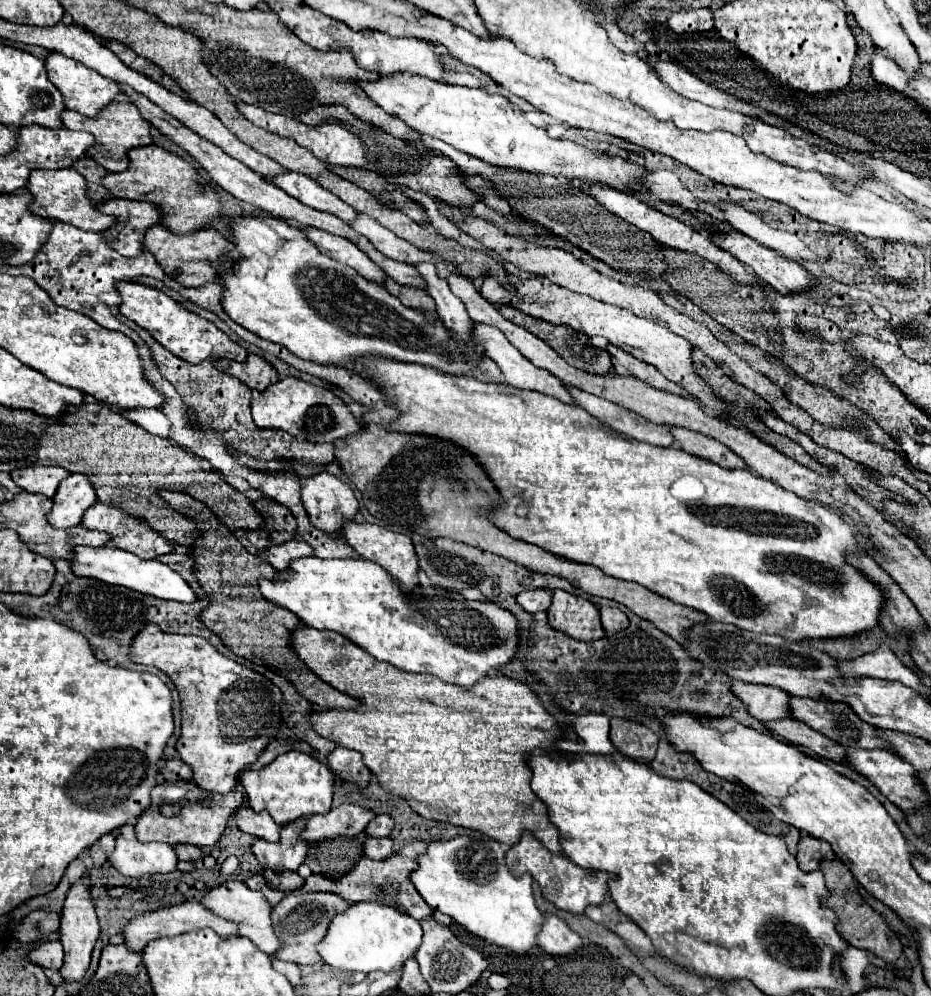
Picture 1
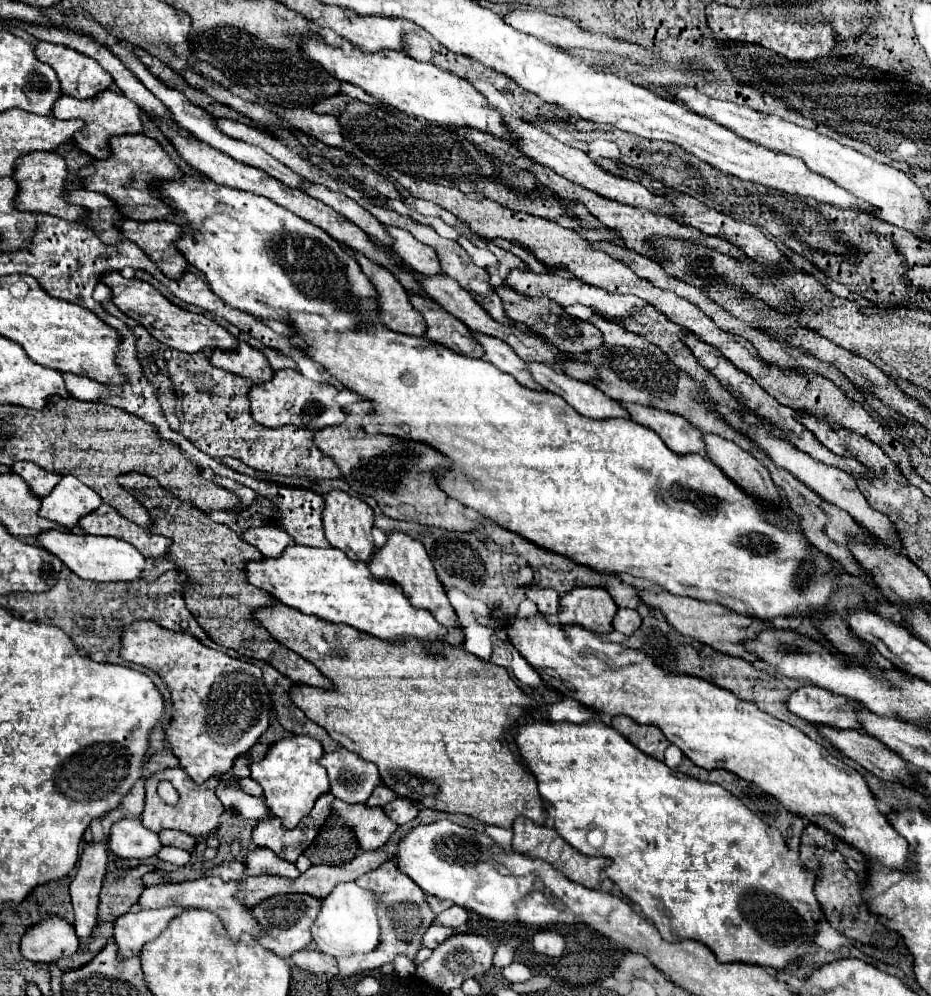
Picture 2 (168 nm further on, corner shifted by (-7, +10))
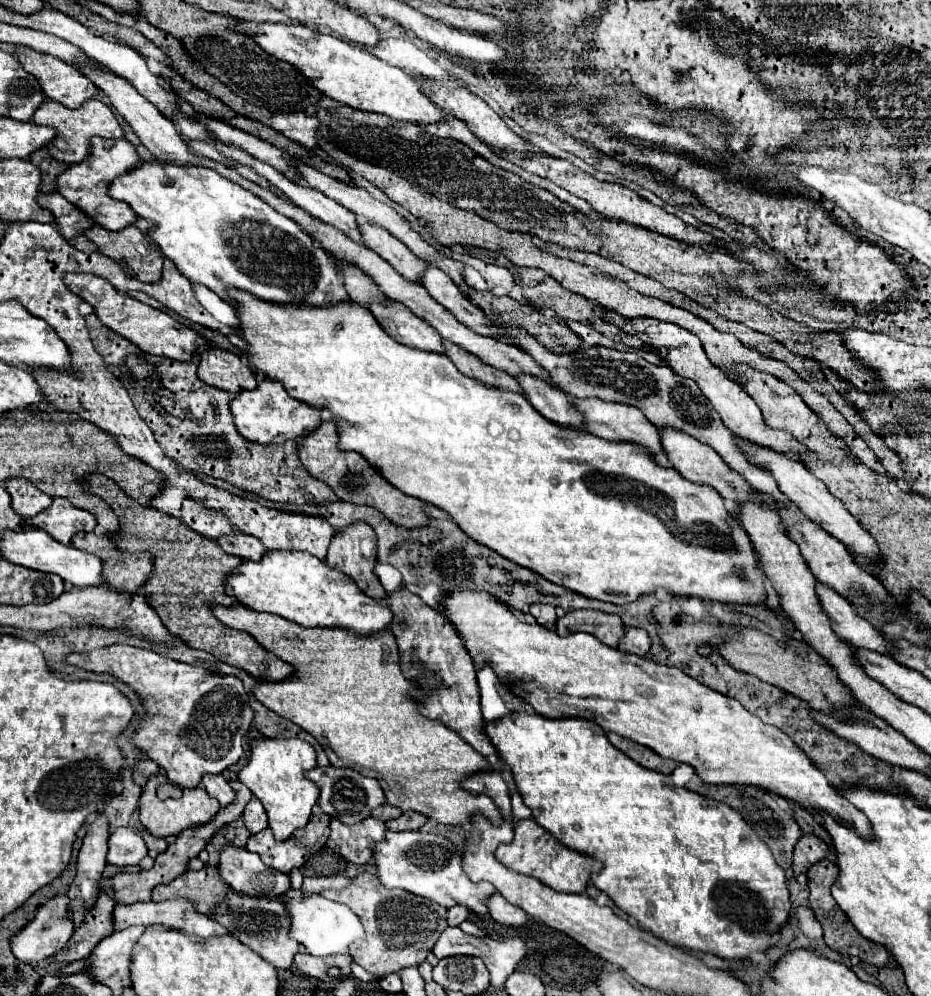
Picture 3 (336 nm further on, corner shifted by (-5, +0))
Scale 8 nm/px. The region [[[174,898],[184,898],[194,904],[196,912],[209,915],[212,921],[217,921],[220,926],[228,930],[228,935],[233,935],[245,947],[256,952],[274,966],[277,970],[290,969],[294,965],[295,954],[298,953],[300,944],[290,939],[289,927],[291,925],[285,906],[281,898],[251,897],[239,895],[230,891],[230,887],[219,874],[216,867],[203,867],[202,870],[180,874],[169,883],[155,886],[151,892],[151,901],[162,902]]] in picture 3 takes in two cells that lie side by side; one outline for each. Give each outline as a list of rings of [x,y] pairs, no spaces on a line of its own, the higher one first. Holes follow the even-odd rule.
[[[203,867],[202,870],[180,874],[169,883],[155,886],[151,892],[151,901],[162,902],[174,898],[184,898],[194,904],[196,912],[211,915],[214,907],[222,901],[230,887],[219,874],[216,867]]]
[[[230,891],[216,904],[209,918],[224,926],[224,929],[228,930],[228,935],[233,935],[277,970],[290,969],[294,965],[294,957],[298,953],[300,944],[290,939],[291,921],[281,898],[251,897]]]

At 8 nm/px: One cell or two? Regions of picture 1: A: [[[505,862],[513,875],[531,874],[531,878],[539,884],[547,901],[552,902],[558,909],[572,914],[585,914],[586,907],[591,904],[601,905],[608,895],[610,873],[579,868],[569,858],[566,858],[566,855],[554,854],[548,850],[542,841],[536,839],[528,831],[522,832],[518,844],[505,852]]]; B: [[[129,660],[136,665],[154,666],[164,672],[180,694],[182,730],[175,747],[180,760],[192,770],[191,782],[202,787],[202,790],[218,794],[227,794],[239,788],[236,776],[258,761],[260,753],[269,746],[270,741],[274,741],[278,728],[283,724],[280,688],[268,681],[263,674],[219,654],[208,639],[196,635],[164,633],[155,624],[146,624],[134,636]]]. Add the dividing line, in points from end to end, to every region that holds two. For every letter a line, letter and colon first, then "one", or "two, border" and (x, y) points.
A: one
B: one

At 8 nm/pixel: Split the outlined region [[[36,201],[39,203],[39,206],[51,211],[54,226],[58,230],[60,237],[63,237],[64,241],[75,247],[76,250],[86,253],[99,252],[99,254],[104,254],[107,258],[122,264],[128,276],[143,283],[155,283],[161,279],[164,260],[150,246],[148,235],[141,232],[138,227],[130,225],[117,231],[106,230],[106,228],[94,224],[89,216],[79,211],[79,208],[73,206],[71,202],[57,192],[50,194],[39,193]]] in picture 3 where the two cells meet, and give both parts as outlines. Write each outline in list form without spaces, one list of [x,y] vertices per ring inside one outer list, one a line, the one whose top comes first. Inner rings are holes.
[[[57,192],[39,193],[36,201],[39,206],[51,211],[54,226],[64,241],[81,252],[97,252],[95,244],[90,242],[84,234],[85,230],[94,226],[94,222],[89,216],[79,211],[79,208],[73,206]]]
[[[94,224],[94,226],[85,230],[84,234],[90,242],[95,244],[95,248],[99,254],[104,254],[107,258],[111,258],[111,260],[122,264],[128,276],[143,283],[155,283],[161,279],[164,260],[150,246],[148,235],[141,232],[138,227],[130,225],[117,231],[109,231],[106,228],[102,228],[102,226],[98,226],[98,224]]]

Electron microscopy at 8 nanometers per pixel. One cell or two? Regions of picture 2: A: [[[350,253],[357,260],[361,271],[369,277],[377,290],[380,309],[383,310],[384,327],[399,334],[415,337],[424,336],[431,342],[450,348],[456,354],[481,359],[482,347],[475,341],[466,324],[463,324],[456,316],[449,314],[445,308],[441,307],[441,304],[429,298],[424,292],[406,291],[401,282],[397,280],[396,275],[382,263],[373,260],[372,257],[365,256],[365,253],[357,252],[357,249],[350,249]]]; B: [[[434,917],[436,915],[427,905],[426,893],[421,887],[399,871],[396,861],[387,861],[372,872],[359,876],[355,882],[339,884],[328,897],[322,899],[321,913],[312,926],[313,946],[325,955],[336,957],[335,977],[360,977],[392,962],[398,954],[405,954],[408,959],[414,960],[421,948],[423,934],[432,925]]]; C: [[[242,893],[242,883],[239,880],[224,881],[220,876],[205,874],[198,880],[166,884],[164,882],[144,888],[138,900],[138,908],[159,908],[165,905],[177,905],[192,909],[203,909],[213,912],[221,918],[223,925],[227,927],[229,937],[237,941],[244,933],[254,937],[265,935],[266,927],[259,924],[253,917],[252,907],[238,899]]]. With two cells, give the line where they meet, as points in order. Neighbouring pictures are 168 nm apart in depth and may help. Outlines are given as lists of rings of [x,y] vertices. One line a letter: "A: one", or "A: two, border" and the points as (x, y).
A: two, border (407, 291), (406, 296), (409, 303), (424, 320), (424, 335)
B: two, border (354, 883), (378, 895), (382, 938), (373, 951), (336, 957)
C: one

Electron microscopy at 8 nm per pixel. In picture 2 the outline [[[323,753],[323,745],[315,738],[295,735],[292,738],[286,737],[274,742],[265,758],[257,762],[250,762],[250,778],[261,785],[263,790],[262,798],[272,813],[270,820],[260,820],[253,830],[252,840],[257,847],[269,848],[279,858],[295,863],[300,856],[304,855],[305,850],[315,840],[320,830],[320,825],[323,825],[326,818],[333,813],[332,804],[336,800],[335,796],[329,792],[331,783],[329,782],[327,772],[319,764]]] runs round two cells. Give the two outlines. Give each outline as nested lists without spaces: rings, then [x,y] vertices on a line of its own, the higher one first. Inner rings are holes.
[[[295,735],[274,742],[265,758],[250,762],[250,778],[261,785],[262,798],[272,815],[278,816],[285,828],[295,828],[303,817],[311,813],[317,798],[331,789],[327,772],[319,764],[323,753],[323,745],[315,738]]]
[[[330,792],[319,796],[311,813],[303,817],[295,828],[285,828],[281,819],[274,815],[270,820],[260,820],[252,833],[254,844],[269,848],[279,858],[295,863],[317,837],[320,825],[333,813],[334,800],[336,798]]]

